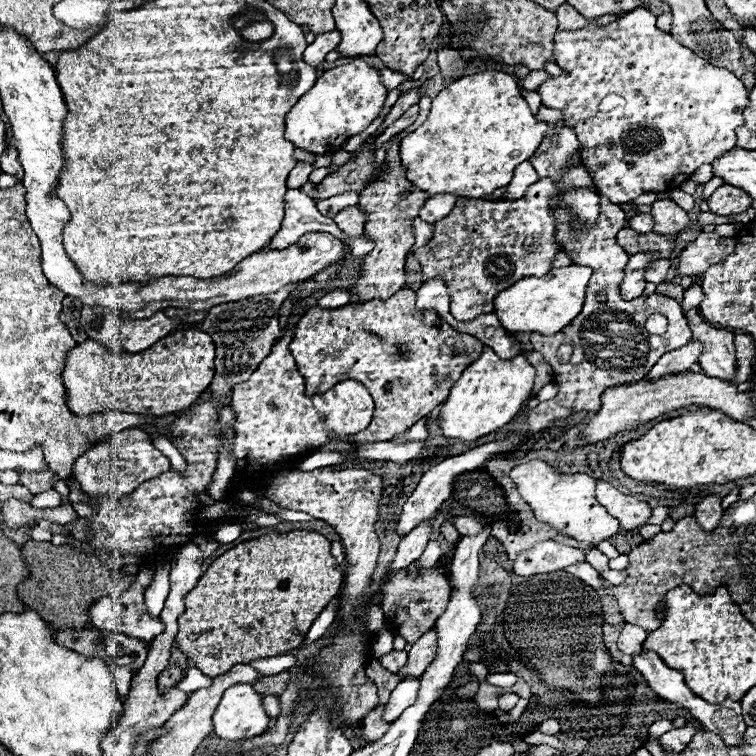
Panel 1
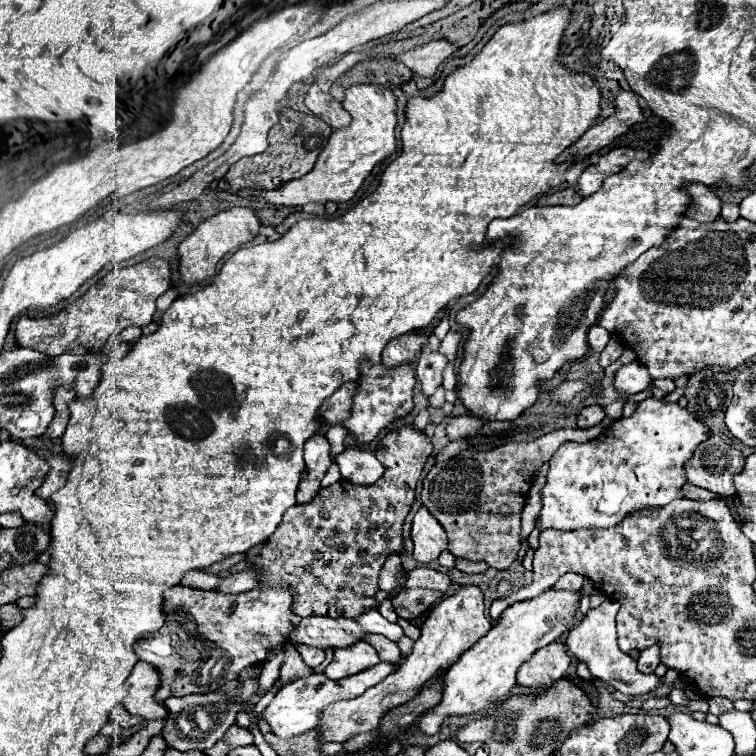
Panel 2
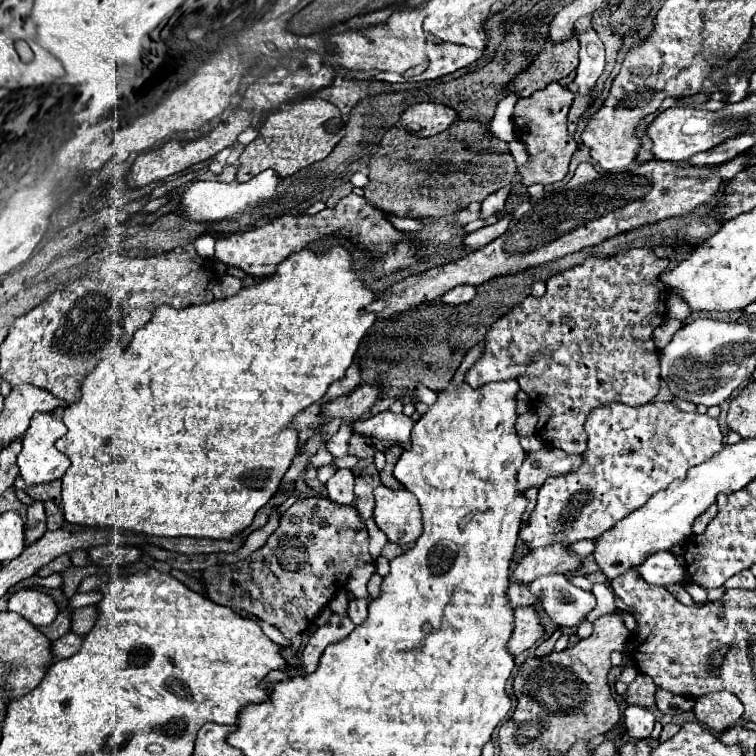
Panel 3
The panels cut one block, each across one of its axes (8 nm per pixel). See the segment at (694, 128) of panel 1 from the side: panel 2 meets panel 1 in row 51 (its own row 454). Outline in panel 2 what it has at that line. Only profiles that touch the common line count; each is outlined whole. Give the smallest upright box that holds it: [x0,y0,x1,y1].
[538,398,710,530]

